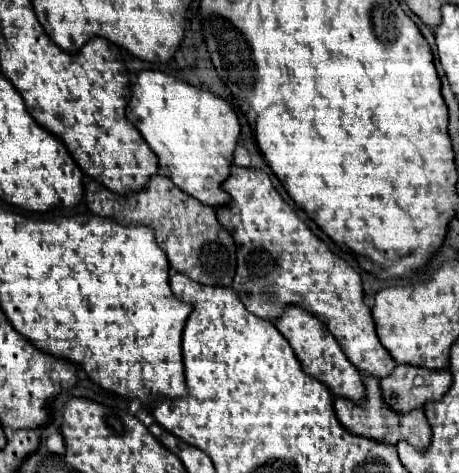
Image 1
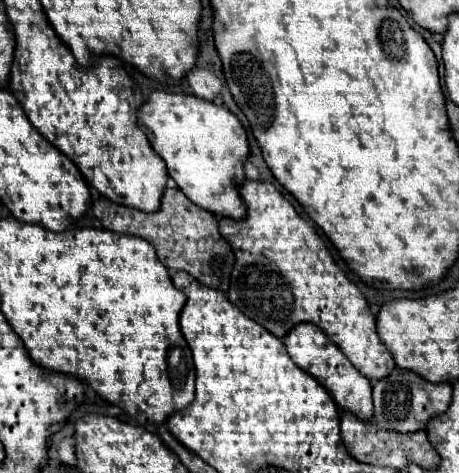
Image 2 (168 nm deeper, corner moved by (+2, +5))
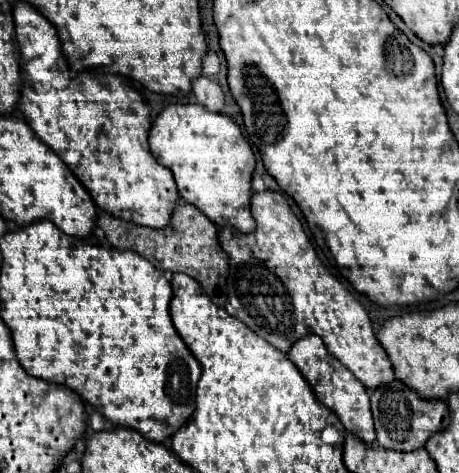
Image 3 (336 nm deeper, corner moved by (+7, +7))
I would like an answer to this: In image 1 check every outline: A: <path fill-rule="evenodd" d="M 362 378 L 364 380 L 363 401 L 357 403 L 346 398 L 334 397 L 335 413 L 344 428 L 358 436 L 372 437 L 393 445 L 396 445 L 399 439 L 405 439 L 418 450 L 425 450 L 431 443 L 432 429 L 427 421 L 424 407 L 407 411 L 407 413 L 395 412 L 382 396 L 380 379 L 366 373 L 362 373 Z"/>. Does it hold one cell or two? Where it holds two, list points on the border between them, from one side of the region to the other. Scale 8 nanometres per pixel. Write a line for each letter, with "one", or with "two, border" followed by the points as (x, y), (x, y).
A: one

